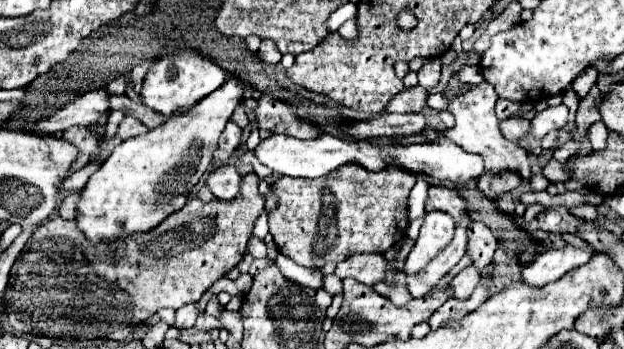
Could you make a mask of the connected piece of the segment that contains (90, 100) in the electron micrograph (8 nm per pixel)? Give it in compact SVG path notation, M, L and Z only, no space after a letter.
M107 89L89 91L77 97L75 101L67 103L53 117L37 121L37 125L29 127L29 131L51 131L51 135L57 135L59 131L65 131L67 127L73 127L73 125L95 123L101 115L109 113L109 99L111 95L107 93Z

